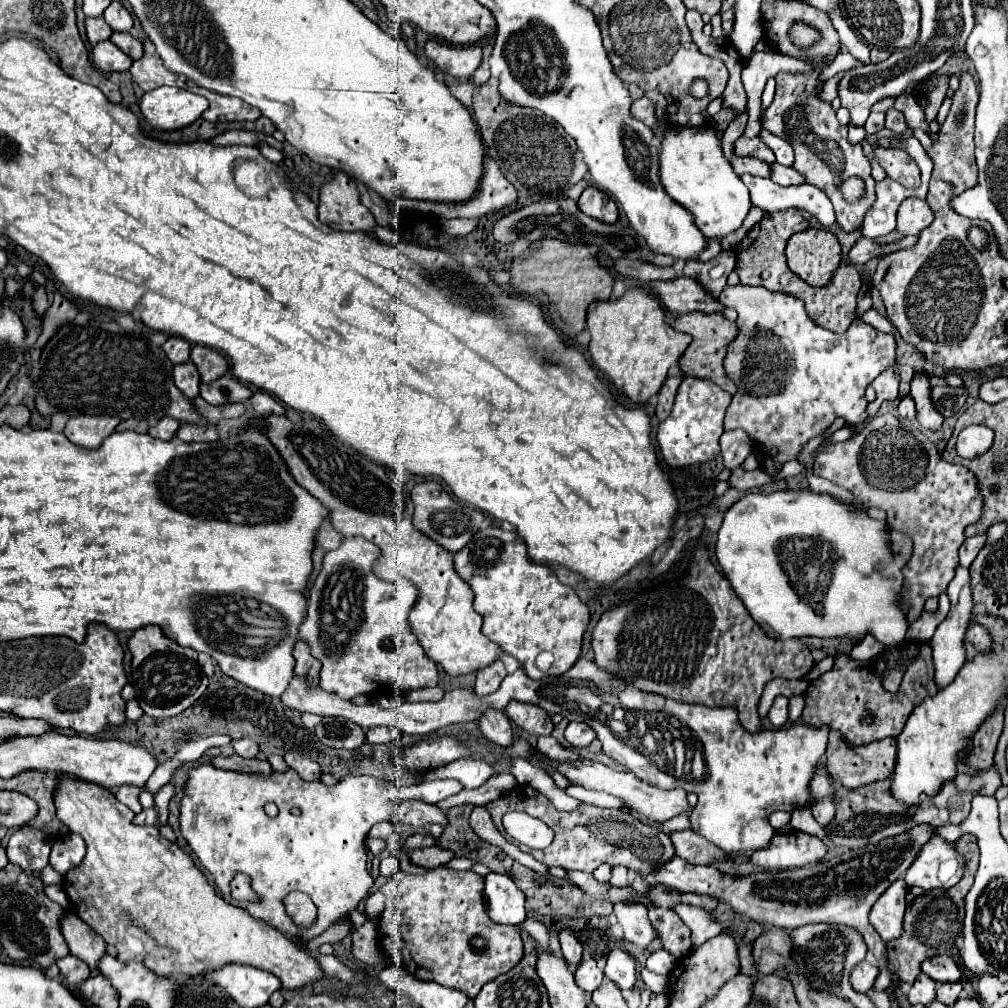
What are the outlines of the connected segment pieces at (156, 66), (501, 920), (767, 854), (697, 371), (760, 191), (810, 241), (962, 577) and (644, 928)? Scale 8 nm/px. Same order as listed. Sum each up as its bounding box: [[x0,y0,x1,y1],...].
[[131,36,187,92],[485,872,525,924],[751,830,827,870],[671,312,739,394],[741,174,835,228],[787,228,841,286],[931,566,973,688],[613,904,655,948]]

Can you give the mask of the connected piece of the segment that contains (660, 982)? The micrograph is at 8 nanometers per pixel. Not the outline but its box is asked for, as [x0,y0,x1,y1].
[641,968,667,992]

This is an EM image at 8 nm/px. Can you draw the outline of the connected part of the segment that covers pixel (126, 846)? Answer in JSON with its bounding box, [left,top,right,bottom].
[53,774,323,990]

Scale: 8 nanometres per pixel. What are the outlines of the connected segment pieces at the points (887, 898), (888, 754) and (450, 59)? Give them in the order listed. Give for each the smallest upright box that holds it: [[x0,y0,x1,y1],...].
[[869,880,907,942],[827,730,895,788],[425,40,481,76]]

